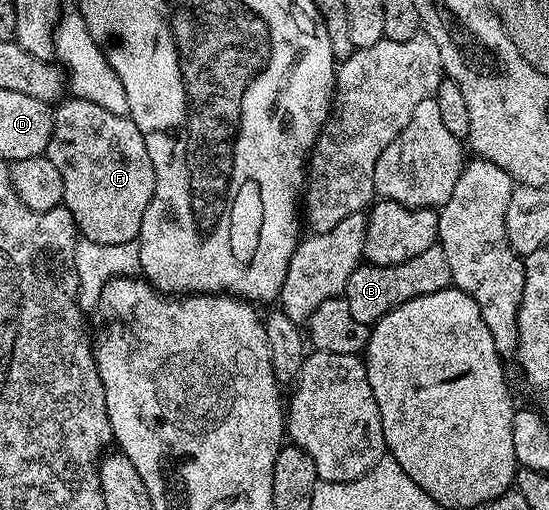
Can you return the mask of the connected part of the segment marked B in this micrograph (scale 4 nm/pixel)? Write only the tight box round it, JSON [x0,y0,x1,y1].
[344,245,451,325]

